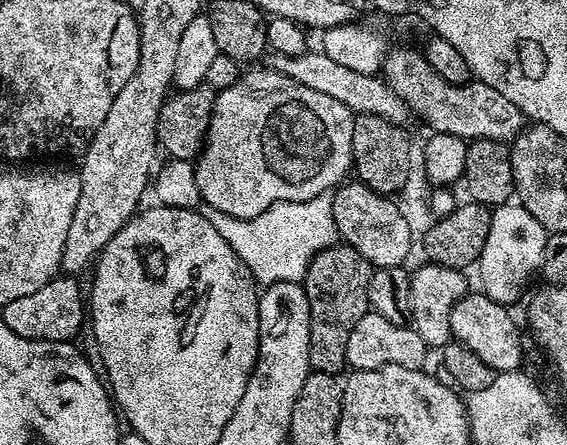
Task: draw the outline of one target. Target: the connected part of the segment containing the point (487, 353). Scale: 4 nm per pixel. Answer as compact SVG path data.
M466 293L455 305L451 313L453 339L462 343L475 353L495 372L522 370L525 359L525 343L521 340L521 331L513 320L513 315L504 303L497 303L487 294Z

